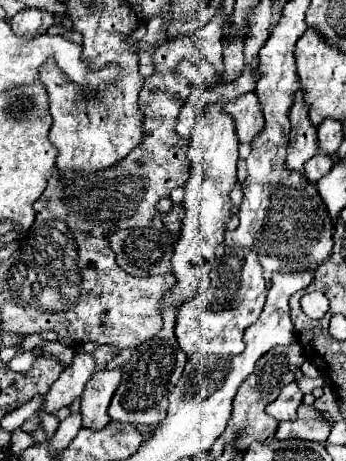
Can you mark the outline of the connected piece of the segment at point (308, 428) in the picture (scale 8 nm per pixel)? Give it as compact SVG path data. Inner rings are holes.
M300 405L298 419L280 423L276 439L306 439L324 443L330 435L330 427L330 421L314 405Z

